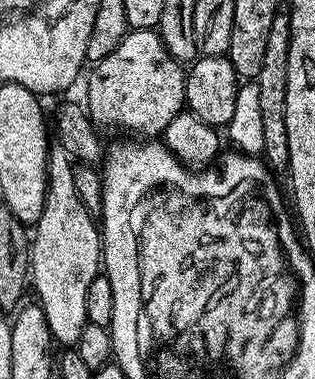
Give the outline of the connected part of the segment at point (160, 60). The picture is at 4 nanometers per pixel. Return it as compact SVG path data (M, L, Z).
M157 29L130 31L107 59L96 62L92 68L87 110L94 122L114 121L125 129L149 133L145 135L161 135L167 123L186 108L186 70L182 62L171 56Z

